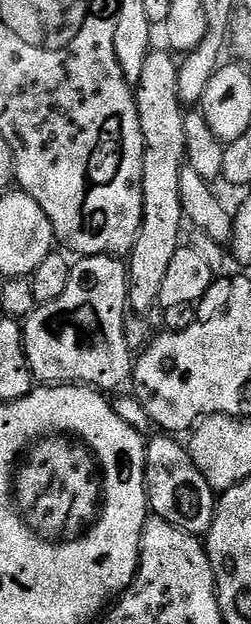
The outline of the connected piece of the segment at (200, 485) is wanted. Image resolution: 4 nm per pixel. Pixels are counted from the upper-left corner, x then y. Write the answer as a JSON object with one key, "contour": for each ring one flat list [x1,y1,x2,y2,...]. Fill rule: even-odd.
{"contour":[[158,434,158,439,148,440,147,468,145,486,149,488,149,510,154,516,187,533,204,537,209,534,213,519,217,513,218,496,211,485,207,485,207,477,199,473,195,461,189,456,188,450,176,443,176,438,168,434]]}

